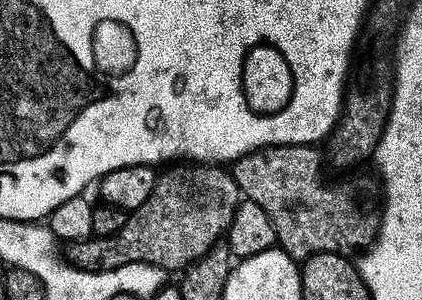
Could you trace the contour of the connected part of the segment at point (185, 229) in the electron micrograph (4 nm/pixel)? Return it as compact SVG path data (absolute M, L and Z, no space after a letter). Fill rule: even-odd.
M174 164L167 170L170 171L159 177L156 192L152 192L148 204L129 215L127 224L118 235L114 238L93 237L89 242L80 242L73 247L73 265L97 272L124 268L128 264L150 264L167 272L185 272L208 256L229 235L232 220L244 201L243 192L233 173L218 164Z

